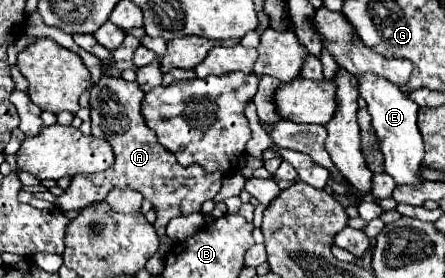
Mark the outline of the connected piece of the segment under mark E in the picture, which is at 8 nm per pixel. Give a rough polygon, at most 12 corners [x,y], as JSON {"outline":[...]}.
{"outline":[[377,74],[357,76],[397,184],[421,184],[419,106]]}

